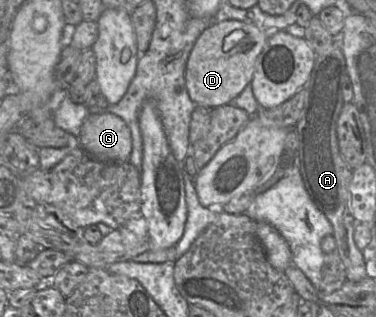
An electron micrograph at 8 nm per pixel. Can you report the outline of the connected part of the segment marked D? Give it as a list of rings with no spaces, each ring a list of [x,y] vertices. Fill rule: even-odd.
[[[238,20],[213,21],[196,40],[187,61],[185,80],[191,100],[209,109],[230,104],[251,83],[257,58],[268,36],[253,24]]]

